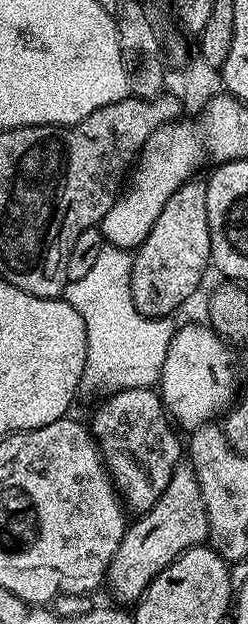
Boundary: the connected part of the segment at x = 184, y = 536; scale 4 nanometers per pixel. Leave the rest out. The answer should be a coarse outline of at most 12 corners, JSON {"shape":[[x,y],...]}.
{"shape":[[189,466],[129,525],[106,571],[137,602],[210,523]]}

